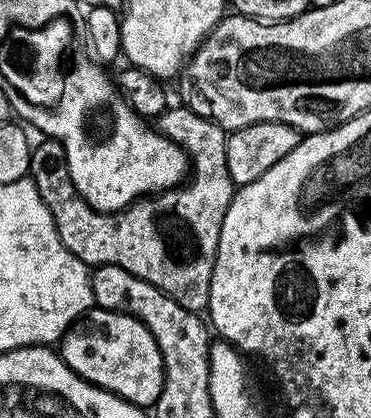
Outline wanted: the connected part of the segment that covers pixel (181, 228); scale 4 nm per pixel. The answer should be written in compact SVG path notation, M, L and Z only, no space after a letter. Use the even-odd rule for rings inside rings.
M167 107L165 112L158 115L156 127L163 136L176 142L186 152L192 171L183 186L143 196L141 200L134 201L118 212L97 212L76 190L68 174L62 143L49 138L39 139L39 144L37 141L33 145L28 176L33 180L36 190L40 190L40 198L44 198L48 214L52 214L52 222L56 222L56 234L60 234L60 242L64 242L64 246L68 246L68 250L72 250L80 262L94 268L102 268L105 264L120 266L120 270L128 270L128 274L144 278L144 282L156 286L168 294L168 298L180 302L180 306L202 314L210 307L212 270L216 262L216 250L220 246L220 230L224 226L224 214L228 214L236 186L228 174L227 129L221 128L214 120L196 114L191 108L177 107Z

